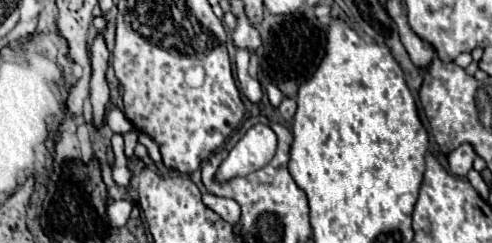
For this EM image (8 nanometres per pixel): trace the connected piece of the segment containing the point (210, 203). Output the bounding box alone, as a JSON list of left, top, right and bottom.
[202,193,240,225]

